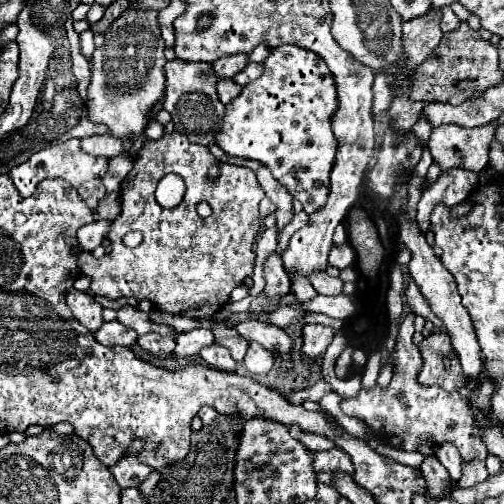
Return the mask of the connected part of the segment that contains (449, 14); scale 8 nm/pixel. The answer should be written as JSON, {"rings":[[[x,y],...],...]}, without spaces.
{"rings":[[[439,7],[439,9],[435,9],[435,11],[441,13],[441,29],[443,29],[445,33],[449,33],[449,31],[453,31],[453,29],[457,27],[459,19],[457,19],[457,15],[451,11],[451,7]]]}

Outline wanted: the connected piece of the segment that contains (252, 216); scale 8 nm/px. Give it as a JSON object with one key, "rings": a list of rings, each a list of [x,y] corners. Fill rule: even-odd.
{"rings":[[[173,131],[173,133],[165,133],[157,141],[147,139],[143,147],[139,149],[139,153],[135,155],[133,169],[127,173],[127,177],[121,183],[121,195],[119,195],[121,213],[111,223],[111,231],[107,233],[107,239],[111,241],[113,249],[101,259],[83,257],[81,253],[77,261],[79,269],[91,277],[91,291],[95,295],[103,295],[107,299],[119,299],[119,297],[149,299],[155,303],[157,309],[173,313],[173,315],[189,315],[193,319],[213,317],[229,301],[233,287],[243,283],[245,277],[253,273],[253,263],[255,263],[253,241],[261,229],[259,201],[263,197],[265,193],[261,191],[261,185],[257,183],[257,177],[251,169],[217,161],[207,147],[189,143],[185,135]],[[215,165],[219,167],[221,175],[217,179],[209,179],[207,171]],[[167,173],[179,173],[187,185],[183,201],[171,209],[165,209],[155,201],[155,187],[159,179]],[[199,201],[205,201],[211,205],[213,209],[211,217],[203,219],[197,215],[195,205]],[[129,231],[141,231],[143,243],[133,249],[127,247],[123,243],[123,237]]]}

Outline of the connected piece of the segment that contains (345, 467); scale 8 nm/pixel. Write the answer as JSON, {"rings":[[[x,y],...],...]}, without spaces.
{"rings":[[[329,449],[329,451],[317,451],[311,453],[313,457],[313,471],[317,483],[325,483],[333,487],[333,471],[345,471],[353,475],[353,461],[351,457],[341,449]]]}

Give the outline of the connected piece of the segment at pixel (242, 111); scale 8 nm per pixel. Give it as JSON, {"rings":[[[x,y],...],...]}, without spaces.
{"rings":[[[281,45],[271,49],[263,65],[265,65],[263,75],[247,83],[241,95],[233,99],[233,103],[227,103],[223,127],[217,135],[217,145],[229,155],[243,159],[257,159],[263,165],[267,165],[273,177],[281,185],[285,185],[295,199],[301,201],[303,211],[313,213],[325,205],[329,193],[329,173],[337,151],[337,139],[329,125],[329,119],[337,107],[333,75],[317,53],[301,49],[297,45]]]}

